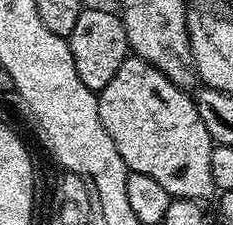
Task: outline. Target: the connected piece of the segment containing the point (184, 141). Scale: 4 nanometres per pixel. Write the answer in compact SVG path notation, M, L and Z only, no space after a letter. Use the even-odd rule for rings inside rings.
M128 56L124 60L124 64L120 64L116 76L112 76L112 80L108 80L108 84L104 84L104 88L97 91L97 96L98 107L100 108L100 124L104 124L104 132L108 132L108 136L112 136L112 144L116 144L116 152L120 152L127 171L152 176L152 180L159 182L170 193L171 198L207 200L206 198L211 197L210 199L213 199L215 197L216 191L212 180L212 148L215 143L210 141L210 133L208 128L204 128L204 120L200 120L197 101L187 91L176 88L176 84L172 84L172 80L168 80L168 76L164 76L164 72L160 72L155 66L145 62L143 58Z

